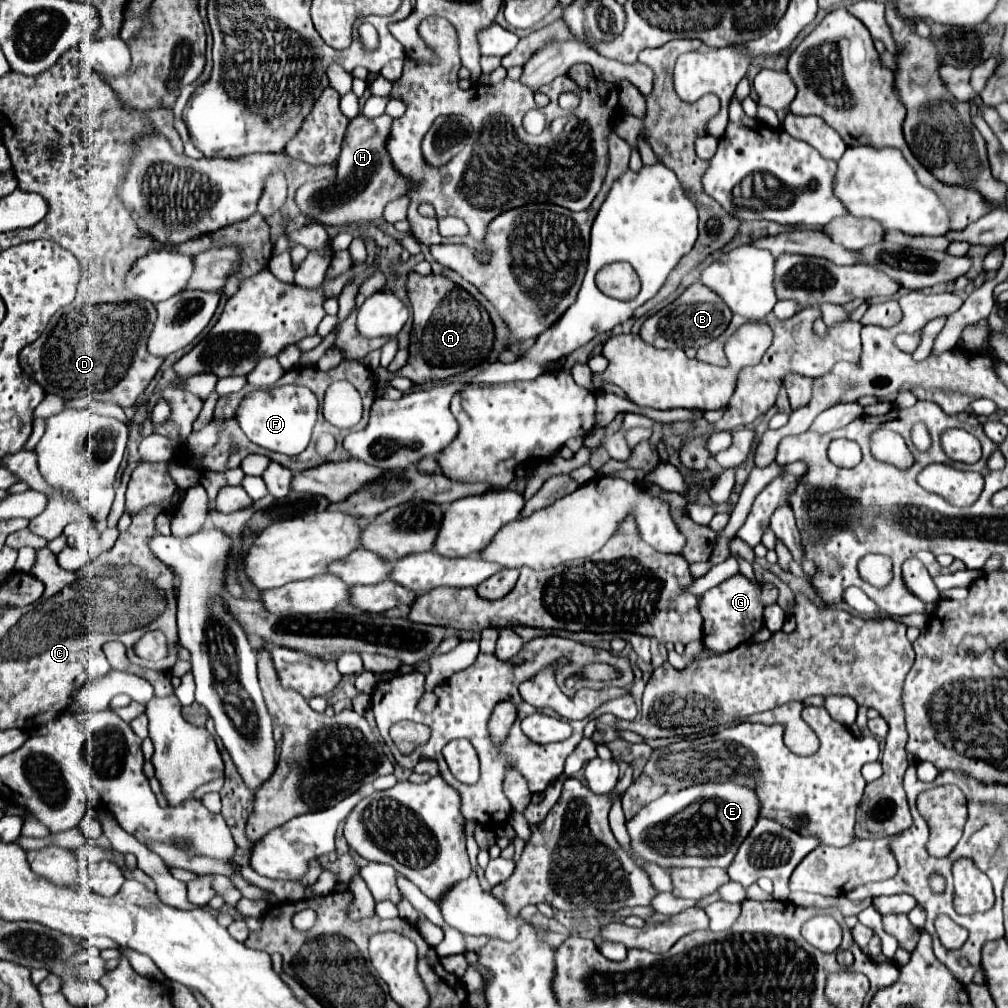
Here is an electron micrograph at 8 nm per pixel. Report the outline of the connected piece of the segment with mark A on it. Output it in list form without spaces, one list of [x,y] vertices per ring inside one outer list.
[[[410,273],[408,275],[408,297],[410,297],[412,311],[414,311],[414,327],[410,335],[410,357],[408,357],[408,363],[402,369],[398,369],[398,375],[408,377],[416,385],[424,385],[424,383],[448,379],[452,375],[460,375],[472,367],[478,367],[484,361],[484,357],[490,355],[492,345],[494,345],[492,319],[488,311],[466,289],[458,287],[444,275]]]

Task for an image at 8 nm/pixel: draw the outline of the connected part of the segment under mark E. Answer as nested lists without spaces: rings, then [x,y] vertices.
[[[734,781],[694,785],[676,793],[664,793],[626,821],[630,853],[664,869],[672,867],[722,867],[726,869],[740,843],[758,819],[756,793]]]

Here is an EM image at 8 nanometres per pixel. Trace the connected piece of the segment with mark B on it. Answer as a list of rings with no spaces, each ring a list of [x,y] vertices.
[[[690,285],[676,301],[672,301],[670,305],[666,305],[664,309],[660,309],[658,313],[650,315],[644,321],[644,325],[640,327],[640,337],[646,343],[658,343],[660,341],[658,333],[662,333],[662,349],[674,349],[674,347],[698,349],[720,337],[726,331],[730,319],[732,313],[728,305],[714,291],[710,291],[704,285]]]

